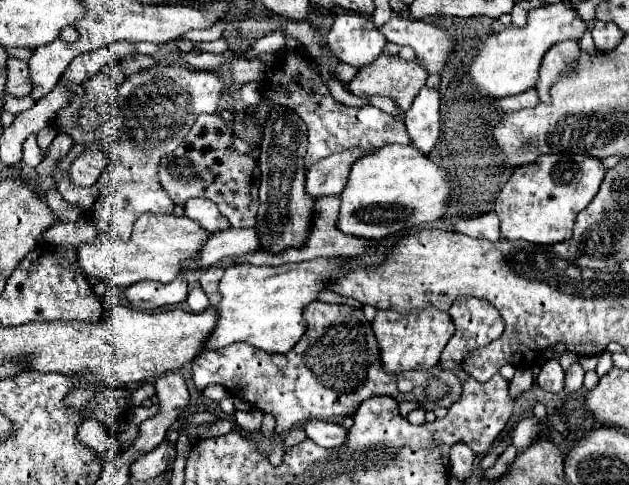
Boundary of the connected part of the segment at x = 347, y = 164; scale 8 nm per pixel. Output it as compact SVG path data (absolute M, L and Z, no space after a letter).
M348 148L344 152L336 152L312 164L306 174L308 194L314 198L328 196L328 194L340 194L348 180L348 168L352 168L352 164L360 160L360 156L368 156L372 152L374 150L364 152L364 148Z

